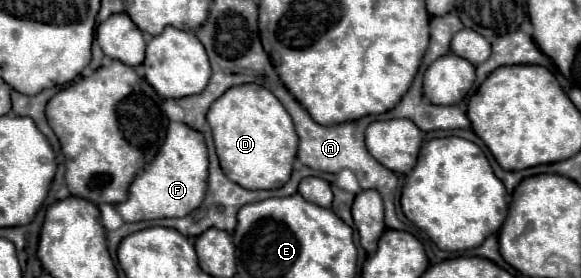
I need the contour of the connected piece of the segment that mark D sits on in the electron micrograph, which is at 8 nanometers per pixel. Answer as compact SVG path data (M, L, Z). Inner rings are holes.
M237 85L225 91L207 113L215 151L225 175L245 189L279 189L289 181L297 153L293 121L279 99L261 85Z

